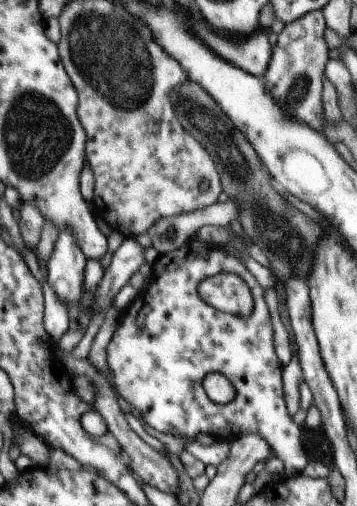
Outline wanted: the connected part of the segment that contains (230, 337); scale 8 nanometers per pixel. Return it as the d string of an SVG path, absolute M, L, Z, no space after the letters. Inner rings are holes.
M187 241L176 252L158 256L148 283L148 287L138 293L127 309L121 311L120 324L106 350L108 368L112 370L114 386L122 403L138 410L143 424L175 437L194 439L200 434L206 434L217 441L232 442L243 433L259 435L268 442L273 456L282 460L286 477L301 474L309 464L301 442L302 427L293 422L285 404L282 380L284 367L278 362L274 350L265 291L247 270L244 262L224 252L224 248L219 246ZM220 272L234 272L248 284L254 300L250 316L238 318L202 301L196 290L198 284L204 278L216 276ZM212 372L224 374L232 382L236 388L236 397L232 402L216 405L208 398L203 381Z

